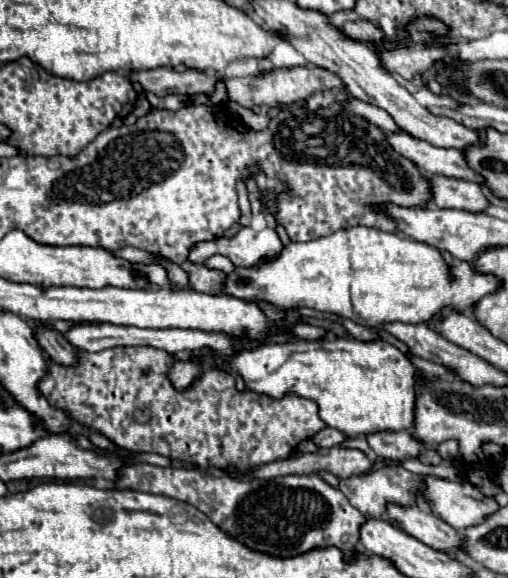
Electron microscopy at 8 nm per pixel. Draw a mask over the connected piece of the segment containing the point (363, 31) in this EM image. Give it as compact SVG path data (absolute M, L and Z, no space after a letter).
M369 21L347 23L343 29L345 29L345 33L349 33L349 37L357 37L359 41L373 41L373 39L377 41L377 39L385 39L383 31L381 31L377 25L369 23Z

